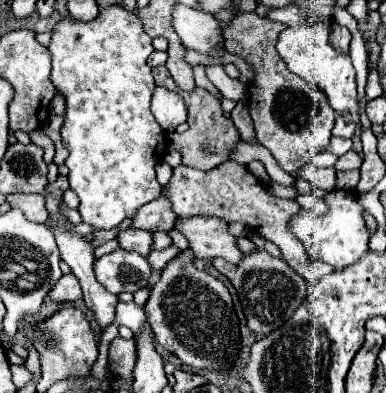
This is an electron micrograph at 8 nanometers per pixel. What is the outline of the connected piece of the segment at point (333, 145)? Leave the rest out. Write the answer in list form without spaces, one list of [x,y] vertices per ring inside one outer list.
[[[331,138],[331,142],[327,144],[327,148],[325,150],[321,150],[321,152],[331,152],[331,154],[335,154],[335,156],[343,156],[345,152],[349,152],[351,150],[351,140],[349,138]]]

